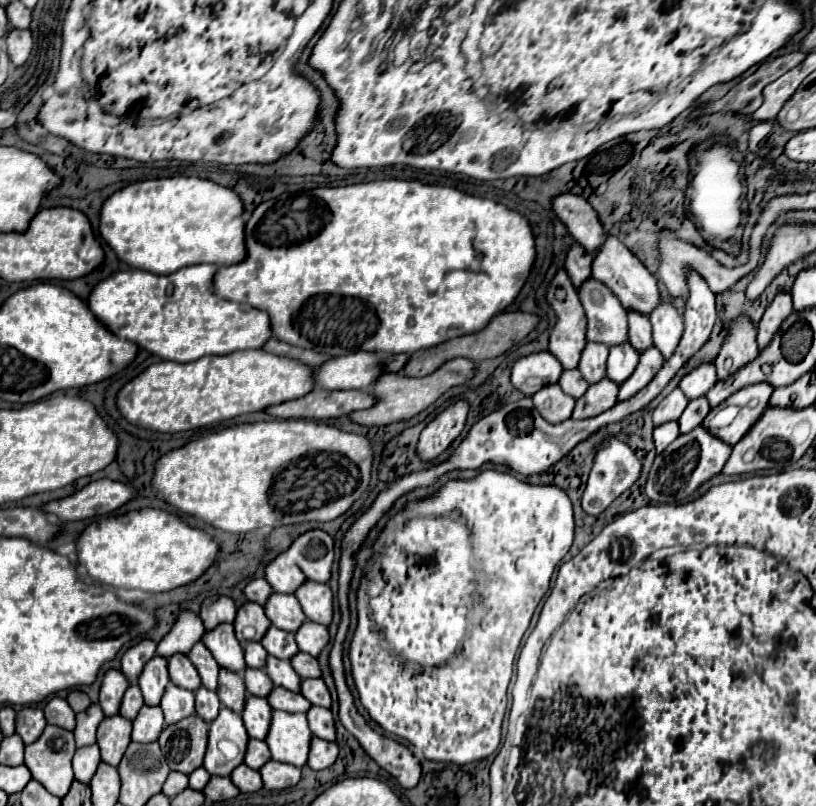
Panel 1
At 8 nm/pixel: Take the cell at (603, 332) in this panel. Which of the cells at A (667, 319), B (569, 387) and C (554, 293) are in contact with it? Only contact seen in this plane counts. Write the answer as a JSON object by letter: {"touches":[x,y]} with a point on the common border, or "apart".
{"A":"apart","B":"apart","C":{"touches":[583,312]}}

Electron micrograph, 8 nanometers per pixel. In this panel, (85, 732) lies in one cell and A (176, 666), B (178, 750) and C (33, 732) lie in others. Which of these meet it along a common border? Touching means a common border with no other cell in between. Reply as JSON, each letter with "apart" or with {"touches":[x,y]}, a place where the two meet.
{"A":"apart","B":"apart","C":"apart"}

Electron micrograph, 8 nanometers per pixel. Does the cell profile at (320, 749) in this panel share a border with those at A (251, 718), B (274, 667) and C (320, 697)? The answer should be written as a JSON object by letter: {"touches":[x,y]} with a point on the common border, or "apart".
{"A":"apart","B":"apart","C":"apart"}

